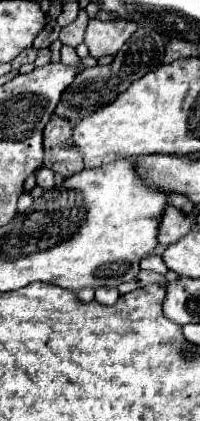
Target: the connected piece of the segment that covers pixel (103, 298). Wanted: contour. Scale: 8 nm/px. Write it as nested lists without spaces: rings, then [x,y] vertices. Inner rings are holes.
[[[96,290],[96,302],[104,306],[112,306],[120,298],[118,290]]]

